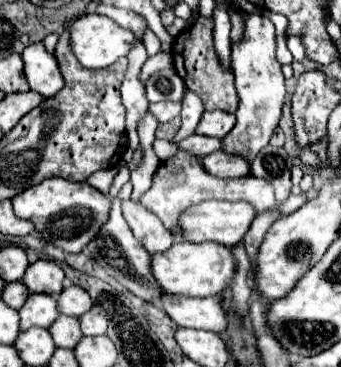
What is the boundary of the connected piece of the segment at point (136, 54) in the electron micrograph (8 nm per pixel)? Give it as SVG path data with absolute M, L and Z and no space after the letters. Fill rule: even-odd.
M138 43L138 47L134 47L134 51L130 51L128 59L130 59L130 65L128 65L128 71L126 73L136 73L136 67L142 67L144 61L148 59L144 45Z

